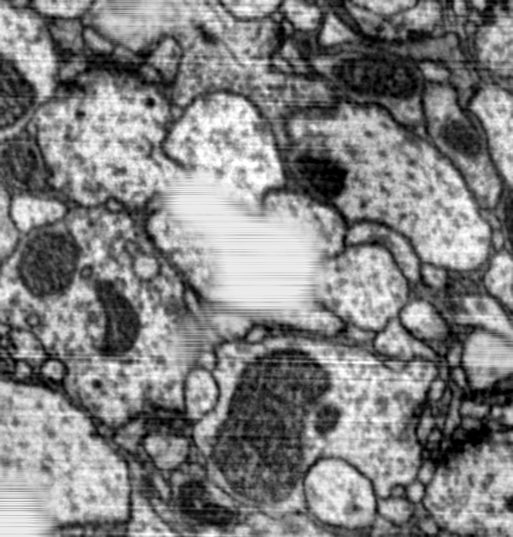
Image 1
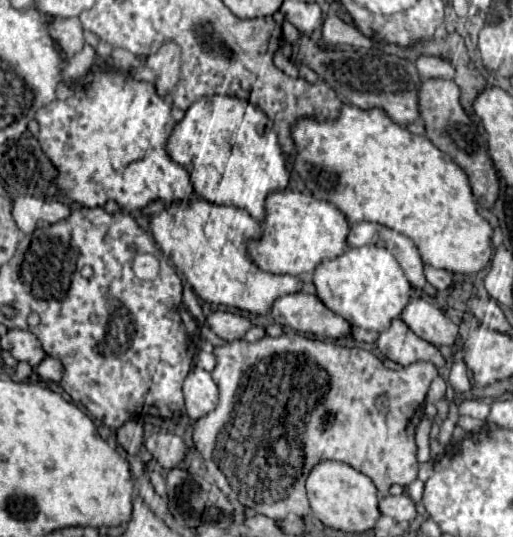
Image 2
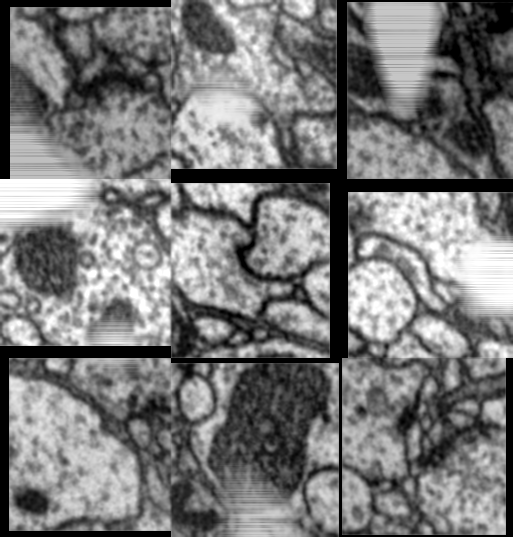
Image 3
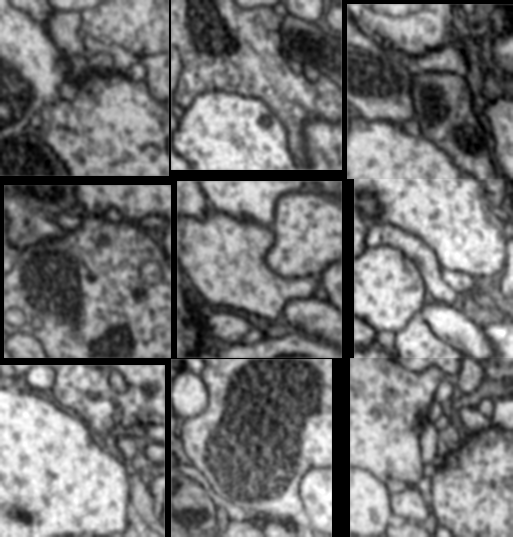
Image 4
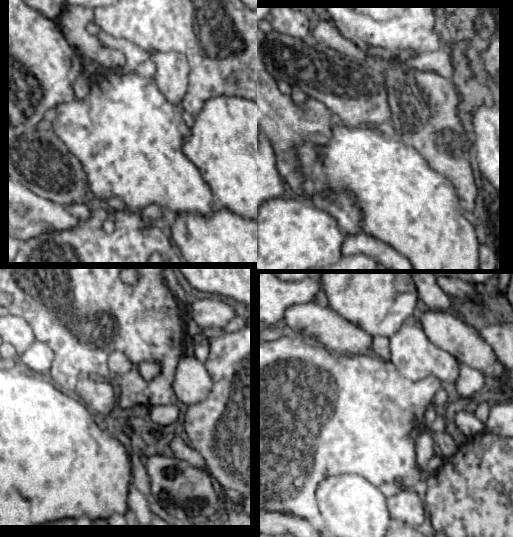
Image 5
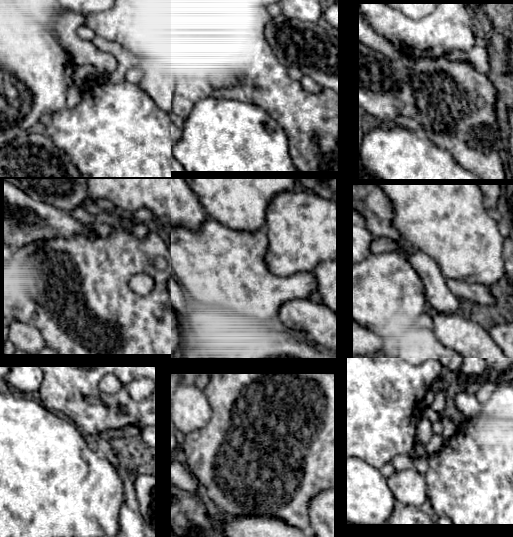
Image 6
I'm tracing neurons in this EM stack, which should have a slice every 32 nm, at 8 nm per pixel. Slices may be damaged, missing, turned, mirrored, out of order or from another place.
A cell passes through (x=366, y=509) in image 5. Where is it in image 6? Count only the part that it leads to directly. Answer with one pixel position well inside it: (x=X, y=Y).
(x=356, y=492)

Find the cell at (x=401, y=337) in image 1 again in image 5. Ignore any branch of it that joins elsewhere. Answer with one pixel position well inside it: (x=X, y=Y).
(x=413, y=355)

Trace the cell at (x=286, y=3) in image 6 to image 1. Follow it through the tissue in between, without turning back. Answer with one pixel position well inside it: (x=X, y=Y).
(x=306, y=16)

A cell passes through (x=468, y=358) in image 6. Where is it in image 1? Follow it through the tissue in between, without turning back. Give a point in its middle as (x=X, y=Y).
(x=458, y=375)

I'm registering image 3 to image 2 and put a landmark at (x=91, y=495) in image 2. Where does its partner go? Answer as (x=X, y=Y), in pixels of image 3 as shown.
(x=99, y=488)

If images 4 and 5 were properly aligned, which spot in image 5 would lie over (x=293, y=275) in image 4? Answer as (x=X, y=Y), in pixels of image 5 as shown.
(x=290, y=279)

